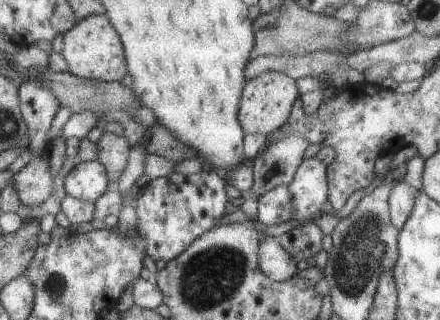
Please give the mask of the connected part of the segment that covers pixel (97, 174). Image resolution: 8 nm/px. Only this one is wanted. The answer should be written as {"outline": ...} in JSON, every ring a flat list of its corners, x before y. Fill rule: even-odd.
{"outline":[[99,160,81,162,65,176,66,195,85,201,96,202,109,189,107,170]]}

